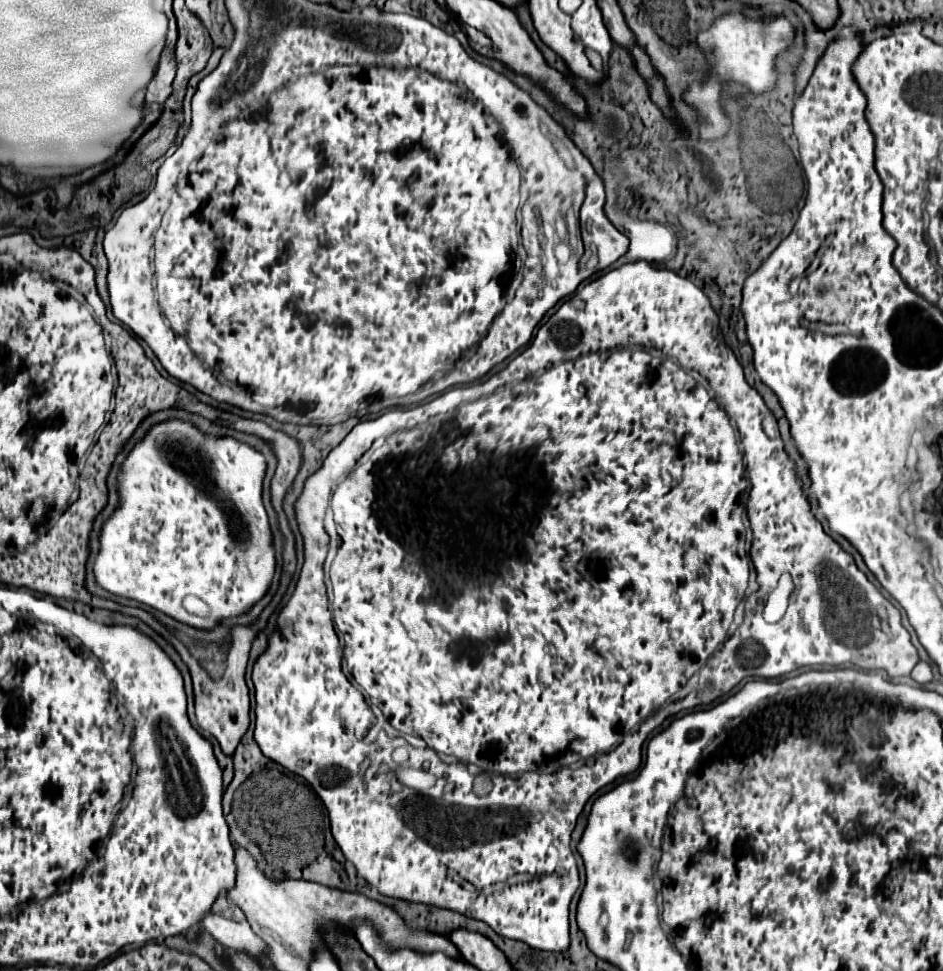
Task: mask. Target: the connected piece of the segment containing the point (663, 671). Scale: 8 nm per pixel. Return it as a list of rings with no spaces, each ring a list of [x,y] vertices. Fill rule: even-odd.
[[[635,261],[635,263],[625,263],[625,265],[621,265],[621,267],[617,267],[617,269],[611,269],[611,271],[607,271],[607,273],[605,273],[605,275],[601,275],[601,277],[597,277],[597,279],[593,279],[593,281],[589,281],[589,283],[585,283],[585,285],[583,285],[583,287],[581,287],[581,289],[579,289],[579,291],[577,291],[577,299],[581,299],[581,301],[571,301],[571,299],[569,299],[569,301],[565,301],[565,303],[563,303],[563,305],[561,305],[561,307],[559,307],[559,309],[557,309],[557,311],[555,311],[555,313],[553,313],[553,315],[551,315],[551,317],[549,317],[549,321],[547,321],[547,323],[545,323],[545,325],[541,325],[541,327],[539,327],[539,331],[537,331],[537,335],[535,335],[535,339],[533,339],[533,341],[531,341],[531,343],[529,343],[529,345],[527,345],[527,349],[525,349],[525,351],[523,351],[523,353],[521,353],[521,355],[517,355],[517,357],[515,357],[515,359],[511,359],[511,361],[509,361],[509,365],[507,365],[507,367],[505,367],[505,369],[503,369],[503,371],[499,371],[499,373],[497,373],[497,375],[493,375],[493,377],[491,377],[491,379],[487,379],[487,381],[485,381],[485,383],[480,383],[480,382],[473,382],[473,383],[470,383],[470,384],[466,384],[466,385],[463,385],[463,386],[459,386],[459,387],[454,387],[454,388],[452,388],[452,389],[451,389],[451,390],[449,390],[449,391],[448,391],[448,392],[446,392],[446,393],[443,393],[443,394],[442,394],[442,395],[440,395],[440,396],[438,396],[438,397],[435,397],[435,398],[433,398],[433,399],[431,399],[431,400],[429,400],[429,401],[426,401],[426,402],[423,402],[423,403],[421,403],[421,406],[418,406],[418,407],[413,407],[413,409],[407,409],[407,407],[403,407],[403,419],[387,419],[387,417],[385,417],[385,413],[383,413],[383,414],[382,414],[382,415],[381,415],[381,416],[380,416],[380,417],[379,417],[379,418],[376,418],[376,419],[375,419],[375,420],[374,420],[374,419],[372,419],[372,420],[371,420],[371,419],[369,419],[369,421],[363,421],[363,423],[359,423],[359,425],[355,425],[355,429],[353,429],[353,431],[351,431],[351,433],[375,433],[375,435],[377,435],[377,439],[375,439],[375,441],[378,441],[378,442],[379,442],[379,441],[381,441],[381,443],[383,443],[383,442],[385,442],[385,445],[381,445],[381,447],[379,447],[379,449],[375,449],[375,451],[373,451],[373,453],[371,453],[371,457],[369,457],[369,459],[367,459],[367,461],[365,461],[365,463],[361,463],[361,465],[357,465],[357,467],[356,467],[356,466],[355,466],[355,464],[356,464],[356,463],[357,463],[357,461],[359,461],[359,459],[361,459],[361,457],[363,457],[363,454],[364,454],[364,453],[365,453],[365,452],[367,452],[367,451],[365,451],[365,449],[363,449],[363,445],[357,445],[357,443],[355,443],[355,441],[353,441],[353,439],[351,439],[351,437],[345,437],[345,439],[343,439],[343,443],[341,443],[341,445],[339,445],[339,447],[335,447],[335,451],[331,451],[331,457],[327,457],[327,459],[339,459],[339,461],[327,461],[327,459],[325,459],[325,463],[323,463],[323,467],[321,467],[321,469],[319,469],[319,471],[317,471],[317,473],[313,473],[313,475],[311,475],[311,477],[309,477],[309,479],[307,479],[307,481],[305,481],[305,487],[303,487],[303,493],[301,493],[301,497],[299,497],[299,501],[297,501],[297,503],[295,503],[295,511],[297,511],[297,519],[299,519],[299,529],[301,529],[301,533],[303,533],[303,539],[305,539],[305,563],[303,563],[303,569],[301,569],[301,575],[299,575],[299,581],[297,581],[297,587],[295,587],[295,593],[293,593],[293,597],[291,597],[291,599],[289,599],[289,603],[287,603],[287,605],[285,605],[285,607],[283,607],[283,611],[281,611],[281,625],[279,625],[279,629],[277,629],[277,631],[275,631],[275,633],[273,633],[273,635],[271,635],[271,637],[269,637],[269,649],[267,649],[267,651],[265,651],[265,653],[263,653],[263,655],[261,655],[261,657],[259,657],[259,661],[257,661],[257,663],[255,663],[255,667],[253,667],[253,683],[255,683],[255,701],[257,701],[257,705],[255,705],[255,741],[257,741],[257,745],[259,745],[259,747],[261,747],[261,751],[263,751],[263,753],[265,753],[265,755],[267,755],[267,757],[269,757],[269,759],[273,759],[273,761],[277,761],[277,763],[279,763],[279,765],[285,765],[285,767],[287,767],[287,769],[291,769],[291,771],[293,771],[293,773],[297,773],[297,775],[301,775],[301,777],[303,777],[303,779],[307,779],[307,781],[309,781],[309,783],[311,783],[311,787],[313,787],[313,789],[315,789],[315,791],[317,791],[317,795],[319,795],[319,797],[321,797],[321,801],[323,801],[323,805],[325,805],[325,807],[327,807],[327,813],[329,813],[329,821],[331,821],[331,833],[333,833],[333,837],[335,837],[335,841],[337,841],[337,845],[339,845],[339,847],[341,847],[341,851],[343,851],[343,855],[345,855],[345,857],[347,857],[347,859],[349,859],[349,861],[351,861],[351,863],[353,863],[353,865],[355,865],[355,869],[357,869],[357,873],[359,873],[359,875],[361,875],[361,877],[363,877],[363,879],[365,879],[365,881],[367,881],[367,883],[369,883],[369,885],[373,885],[373,887],[375,887],[375,889],[377,889],[377,891],[379,891],[379,893],[381,893],[381,895],[387,895],[387,897],[399,897],[399,899],[407,899],[407,901],[415,901],[415,903],[429,903],[429,905],[437,905],[437,907],[445,907],[445,909],[453,909],[453,911],[457,911],[457,913],[463,913],[463,915],[469,915],[469,917],[473,917],[473,919],[479,919],[479,921],[485,921],[485,923],[487,923],[487,925],[489,925],[489,927],[491,927],[491,929],[493,929],[493,931],[495,931],[495,933],[497,933],[497,935],[501,935],[501,937],[509,937],[509,939],[519,939],[519,941],[523,941],[523,943],[527,943],[527,945],[529,945],[529,947],[533,947],[533,949],[539,949],[539,951],[551,951],[551,953],[567,953],[567,951],[569,951],[569,947],[571,947],[571,935],[569,935],[569,905],[571,905],[571,899],[573,899],[573,895],[575,895],[575,893],[577,893],[577,889],[579,889],[579,885],[581,885],[581,881],[579,881],[579,871],[577,871],[577,861],[575,861],[575,857],[573,857],[573,851],[571,851],[571,833],[573,833],[573,829],[575,829],[575,823],[577,823],[577,817],[579,817],[579,813],[581,813],[581,811],[583,811],[583,805],[585,805],[585,803],[587,803],[587,799],[589,799],[589,797],[591,797],[591,795],[593,795],[593,793],[595,793],[595,791],[599,791],[599,789],[601,789],[601,787],[605,787],[605,785],[609,785],[609,783],[613,783],[613,781],[615,781],[615,779],[617,779],[617,777],[623,777],[623,775],[629,775],[629,773],[633,773],[633,771],[635,771],[635,769],[637,769],[637,767],[639,767],[639,763],[641,763],[641,747],[643,747],[643,741],[645,741],[645,739],[647,739],[647,735],[649,735],[649,733],[651,733],[651,731],[653,731],[653,729],[657,729],[657,727],[659,727],[659,725],[661,725],[661,723],[663,723],[663,721],[665,721],[665,719],[667,719],[667,717],[670,717],[670,716],[673,716],[673,715],[675,715],[675,714],[678,714],[678,713],[679,713],[679,712],[681,712],[681,711],[682,711],[682,710],[683,710],[683,709],[684,709],[684,708],[691,708],[691,710],[692,710],[692,709],[693,709],[693,708],[695,708],[695,707],[698,707],[698,705],[701,705],[701,704],[702,704],[702,706],[703,706],[703,705],[707,705],[707,704],[711,704],[711,703],[712,703],[712,702],[713,702],[713,701],[714,701],[714,700],[717,700],[717,699],[718,699],[718,698],[720,698],[720,697],[722,697],[722,696],[723,696],[723,695],[725,695],[725,694],[728,694],[728,693],[729,693],[729,692],[730,692],[730,691],[731,691],[731,689],[732,689],[732,687],[733,687],[733,686],[736,686],[736,685],[739,685],[739,683],[741,683],[741,681],[743,681],[743,679],[745,679],[745,675],[753,675],[753,677],[756,677],[756,678],[753,678],[753,679],[752,679],[752,680],[750,680],[750,681],[749,681],[749,682],[747,682],[747,683],[753,683],[753,681],[767,681],[767,685],[765,685],[765,687],[767,687],[767,689],[763,689],[763,687],[759,687],[759,689],[755,689],[755,695],[769,695],[769,697],[773,697],[773,695],[775,695],[775,693],[777,693],[777,695],[775,695],[775,697],[781,697],[781,695],[787,695],[787,697],[790,697],[790,696],[791,696],[791,695],[797,695],[797,693],[799,693],[799,689],[803,689],[803,687],[811,687],[811,685],[815,685],[815,683],[817,683],[817,675],[815,675],[815,671],[833,671],[833,669],[832,669],[832,670],[820,670],[820,665],[829,665],[829,667],[841,667],[841,665],[855,665],[855,667],[852,667],[852,668],[835,668],[835,669],[851,669],[851,671],[855,671],[855,673],[857,673],[857,679],[859,679],[859,681],[861,681],[861,685],[863,685],[863,687],[871,687],[871,689],[875,689],[875,691],[881,691],[881,693],[885,693],[885,695],[889,695],[889,699],[899,699],[899,701],[901,701],[901,703],[903,703],[903,705],[907,705],[907,703],[905,703],[905,701],[903,701],[903,699],[901,699],[901,697],[895,697],[895,691],[897,691],[897,685],[899,685],[899,687],[901,687],[901,685],[902,685],[902,684],[898,684],[898,677],[907,677],[907,675],[911,675],[911,671],[913,671],[913,667],[915,667],[915,665],[917,665],[917,663],[919,663],[919,655],[917,655],[917,649],[915,649],[915,647],[913,647],[913,643],[911,643],[911,635],[909,635],[909,631],[907,631],[907,629],[905,629],[905,627],[903,627],[903,625],[901,625],[901,615],[899,615],[899,611],[897,611],[897,609],[895,609],[895,607],[893,607],[893,605],[891,605],[891,601],[889,601],[889,599],[885,599],[885,597],[883,597],[883,595],[881,595],[881,593],[879,593],[879,591],[877,591],[877,589],[875,589],[875,585],[873,585],[873,583],[871,583],[871,581],[869,581],[869,579],[867,579],[867,577],[865,577],[865,573],[861,573],[861,571],[859,571],[859,569],[857,569],[857,565],[855,565],[855,559],[853,559],[853,557],[851,557],[851,553],[847,553],[847,551],[845,551],[845,549],[843,549],[843,547],[841,547],[841,545],[839,545],[839,543],[837,543],[837,541],[835,541],[835,539],[831,539],[831,537],[829,537],[829,535],[827,535],[827,533],[825,533],[825,531],[823,531],[823,527],[821,527],[821,523],[819,523],[819,521],[817,521],[817,519],[815,519],[815,517],[813,517],[813,513],[811,513],[811,511],[809,511],[809,503],[805,503],[805,495],[803,495],[803,489],[801,489],[801,483],[799,483],[799,481],[797,481],[797,475],[795,475],[795,471],[793,471],[793,463],[791,463],[791,459],[789,459],[789,455],[787,455],[787,453],[785,453],[785,449],[783,449],[783,441],[781,441],[781,435],[779,435],[779,427],[777,427],[777,419],[775,419],[775,417],[773,417],[773,413],[771,413],[771,411],[770,411],[770,410],[769,410],[769,409],[767,409],[767,405],[765,405],[765,401],[763,401],[763,399],[761,399],[761,395],[759,395],[759,393],[757,393],[757,391],[755,391],[755,389],[753,389],[753,387],[751,387],[751,385],[749,385],[749,383],[747,383],[747,381],[745,381],[745,377],[743,377],[743,367],[741,367],[741,365],[739,365],[739,361],[737,361],[737,359],[735,359],[735,355],[729,355],[729,357],[727,357],[727,359],[723,359],[723,355],[721,355],[721,351],[719,351],[719,317],[717,317],[717,313],[715,313],[715,311],[713,311],[713,307],[711,307],[711,303],[709,303],[709,299],[707,299],[707,295],[705,295],[705,293],[703,293],[703,289],[699,289],[699,287],[697,287],[697,285],[693,285],[693,283],[691,283],[691,281],[689,281],[689,279],[685,279],[685,277],[681,277],[681,275],[677,275],[677,273],[675,273],[675,271],[669,271],[669,269],[655,269],[655,267],[651,267],[651,265],[649,265],[649,263],[647,263],[647,261]],[[593,331],[611,331],[611,335],[613,335],[613,337],[617,337],[617,339],[623,339],[623,341],[625,341],[625,343],[627,343],[627,345],[628,345],[628,346],[625,346],[625,347],[617,347],[617,348],[614,348],[614,349],[601,349],[601,347],[595,347],[595,343],[593,343]],[[699,374],[700,374],[700,375],[701,375],[701,376],[702,376],[702,377],[703,377],[703,378],[706,378],[706,377],[707,377],[707,381],[709,381],[709,383],[711,383],[711,389],[713,389],[713,391],[715,391],[715,395],[717,395],[717,403],[721,403],[721,405],[723,405],[723,407],[725,407],[725,409],[724,409],[724,408],[723,408],[723,407],[720,407],[720,406],[719,406],[719,405],[718,405],[718,404],[717,404],[717,403],[716,403],[716,401],[715,401],[715,400],[714,400],[714,399],[713,399],[713,398],[711,398],[711,397],[710,397],[710,396],[709,396],[709,394],[708,394],[708,393],[707,393],[707,391],[706,391],[706,389],[705,389],[705,388],[704,388],[704,387],[703,387],[703,386],[701,386],[701,385],[699,385],[699,384],[697,384],[697,383],[696,383],[696,382],[695,382],[695,380],[694,380],[694,378],[699,378]],[[745,515],[749,515],[749,521],[751,521],[751,527],[753,527],[753,541],[752,541],[752,542],[753,542],[753,545],[752,545],[752,544],[751,544],[751,546],[750,546],[750,548],[751,548],[751,551],[749,551],[749,550],[748,550],[748,551],[745,551],[745,539],[743,539],[743,529],[745,529]],[[453,569],[501,569],[501,571],[469,571],[469,573],[467,573],[467,571],[463,571],[463,573],[459,573],[459,571],[453,571]],[[785,571],[787,571],[787,573],[791,573],[791,576],[792,576],[792,577],[793,577],[793,582],[794,582],[794,584],[795,584],[795,589],[794,589],[794,591],[793,591],[793,592],[792,592],[792,593],[798,593],[798,592],[799,592],[799,588],[797,588],[797,585],[799,585],[799,587],[801,587],[801,593],[799,593],[799,599],[797,599],[797,603],[791,603],[791,605],[789,605],[789,598],[776,598],[776,597],[775,597],[775,595],[774,595],[774,592],[775,592],[775,590],[776,590],[776,589],[777,589],[777,587],[778,587],[778,581],[779,581],[779,577],[781,577],[781,573],[785,573]],[[365,699],[375,699],[375,701],[377,701],[377,703],[379,703],[379,709],[381,709],[381,711],[383,711],[383,715],[385,715],[385,717],[387,717],[387,719],[389,719],[389,721],[391,721],[391,723],[393,723],[393,727],[395,727],[395,729],[397,729],[397,731],[403,731],[403,733],[409,733],[409,735],[415,735],[415,737],[421,737],[421,748],[414,748],[414,747],[411,747],[411,749],[410,749],[410,751],[409,751],[409,753],[410,753],[410,759],[421,759],[421,763],[422,763],[422,768],[423,768],[423,767],[424,767],[424,768],[425,768],[425,770],[427,770],[427,771],[428,771],[428,769],[429,769],[429,767],[430,767],[430,766],[431,766],[431,765],[433,765],[433,763],[434,763],[434,761],[437,761],[437,760],[438,760],[438,759],[439,759],[439,757],[440,757],[440,756],[441,756],[441,754],[442,754],[442,753],[443,753],[443,762],[444,762],[444,763],[446,763],[446,764],[455,764],[455,763],[463,763],[463,764],[465,764],[465,765],[466,765],[466,766],[467,766],[467,770],[466,770],[466,777],[463,777],[463,779],[457,779],[457,781],[453,781],[453,771],[445,771],[445,775],[441,775],[441,779],[443,779],[443,781],[437,781],[437,783],[435,783],[435,787],[431,787],[431,789],[429,789],[429,791],[427,791],[427,793],[423,793],[423,791],[413,791],[413,789],[409,789],[409,791],[407,791],[407,801],[403,801],[403,791],[399,791],[399,793],[395,793],[395,791],[391,791],[391,787],[390,787],[390,785],[389,785],[389,783],[388,783],[388,785],[385,785],[385,775],[383,775],[383,771],[381,771],[381,765],[383,765],[383,763],[385,763],[385,764],[386,764],[386,765],[389,765],[389,766],[391,766],[391,752],[392,752],[392,750],[393,750],[393,749],[394,749],[394,748],[395,748],[395,746],[394,746],[394,745],[393,745],[393,743],[392,743],[392,742],[393,742],[393,741],[403,741],[403,738],[399,738],[399,739],[396,739],[396,740],[394,740],[394,739],[393,739],[393,740],[392,740],[392,739],[390,739],[390,738],[389,738],[389,737],[388,737],[388,736],[387,736],[387,735],[386,735],[386,734],[385,734],[385,733],[384,733],[384,732],[382,732],[382,733],[381,733],[381,734],[379,734],[379,736],[378,736],[378,738],[377,738],[377,740],[376,740],[376,741],[375,741],[375,745],[374,745],[374,747],[372,747],[372,748],[375,748],[375,749],[376,749],[376,750],[375,750],[375,749],[373,749],[373,751],[371,751],[371,749],[369,749],[369,745],[363,745],[363,737],[364,737],[364,736],[365,736],[365,735],[366,735],[366,733],[367,733],[367,731],[368,731],[368,729],[369,729],[369,728],[370,728],[370,725],[371,725],[371,721],[373,721],[373,719],[375,719],[375,717],[373,717],[373,713],[371,713],[371,707],[370,707],[370,705],[369,705],[369,704],[368,704],[368,703],[367,703],[367,701],[366,701],[366,700],[365,700]],[[381,750],[382,750],[382,751],[383,751],[383,757],[382,757],[382,763],[381,763],[381,761],[379,761],[379,757],[375,757],[375,755],[373,755],[373,753],[375,753],[375,751],[381,751]],[[365,755],[369,755],[369,757],[371,757],[371,767],[367,767],[367,769],[365,769],[365,771],[379,771],[379,773],[375,773],[375,775],[373,775],[373,773],[361,773],[361,771],[363,771],[363,757],[365,757]],[[581,759],[585,759],[585,763],[583,763],[583,765],[581,765],[581,767],[577,767],[577,769],[571,769],[571,765],[573,765],[573,763],[577,763],[577,761],[581,761]]]

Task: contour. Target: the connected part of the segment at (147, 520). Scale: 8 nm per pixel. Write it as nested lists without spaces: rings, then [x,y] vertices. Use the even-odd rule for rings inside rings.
[[[167,419],[153,425],[127,455],[117,475],[119,503],[101,527],[101,547],[93,565],[97,585],[113,595],[133,599],[169,615],[179,623],[203,631],[215,629],[223,619],[235,619],[247,613],[267,595],[277,567],[273,533],[263,503],[265,473],[265,457],[257,449],[233,437],[203,433],[195,423],[183,419]],[[165,439],[181,439],[181,443],[193,443],[193,447],[201,447],[205,455],[213,455],[217,487],[221,487],[221,491],[229,495],[229,503],[213,503],[213,499],[209,499],[209,495],[201,495],[201,491],[197,491],[193,483],[185,483],[185,479],[181,479],[181,475],[177,475],[177,471],[173,471],[173,467],[169,467],[169,463],[165,463],[165,457],[161,455],[161,443],[165,443]],[[187,595],[201,597],[211,607],[211,617],[203,619],[187,613],[181,605]]]

